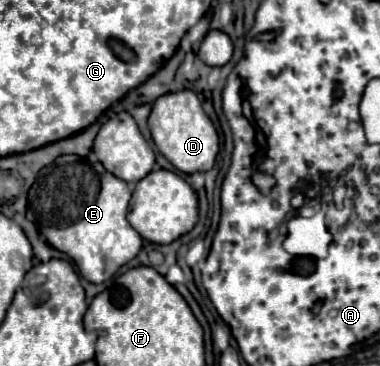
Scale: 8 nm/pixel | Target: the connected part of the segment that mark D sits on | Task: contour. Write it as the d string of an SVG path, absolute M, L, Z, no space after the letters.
M180 90L172 94L160 96L150 112L148 118L148 128L152 132L152 140L156 148L162 152L166 160L174 164L184 174L194 174L194 172L206 172L214 166L216 154L218 154L218 134L206 112L202 110L200 100L192 90Z

